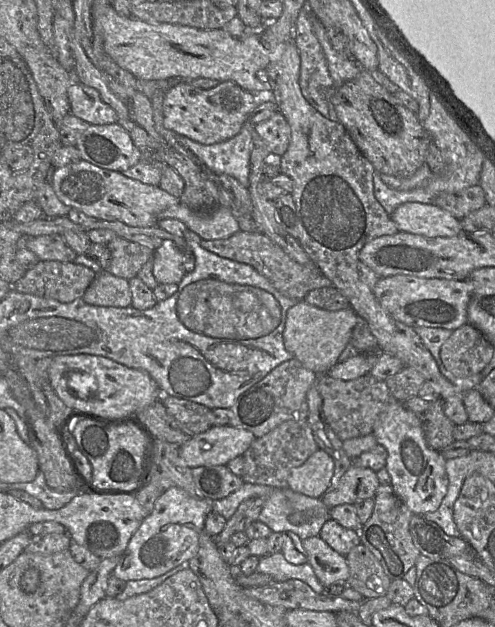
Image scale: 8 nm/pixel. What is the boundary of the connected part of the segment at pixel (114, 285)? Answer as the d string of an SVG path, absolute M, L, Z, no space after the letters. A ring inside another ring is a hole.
M108 272L99 273L82 299L94 306L129 307L131 306L129 281Z

